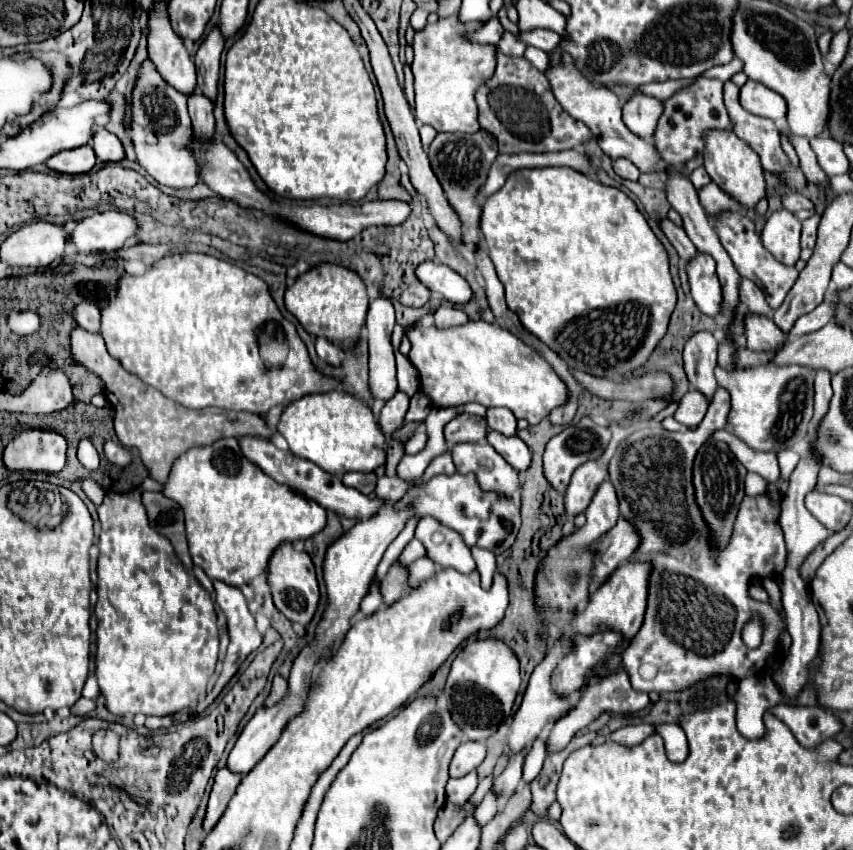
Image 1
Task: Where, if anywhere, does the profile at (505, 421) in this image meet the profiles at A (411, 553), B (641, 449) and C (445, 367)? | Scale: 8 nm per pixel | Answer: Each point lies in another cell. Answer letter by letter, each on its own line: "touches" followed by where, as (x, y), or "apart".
A: apart
B: apart
C: touches (507, 409)

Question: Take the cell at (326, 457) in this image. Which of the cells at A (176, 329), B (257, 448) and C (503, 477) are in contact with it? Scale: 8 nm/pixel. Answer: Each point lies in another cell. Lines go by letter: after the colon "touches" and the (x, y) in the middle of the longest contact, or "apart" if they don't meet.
A: touches (310, 393)
B: touches (314, 463)
C: apart

